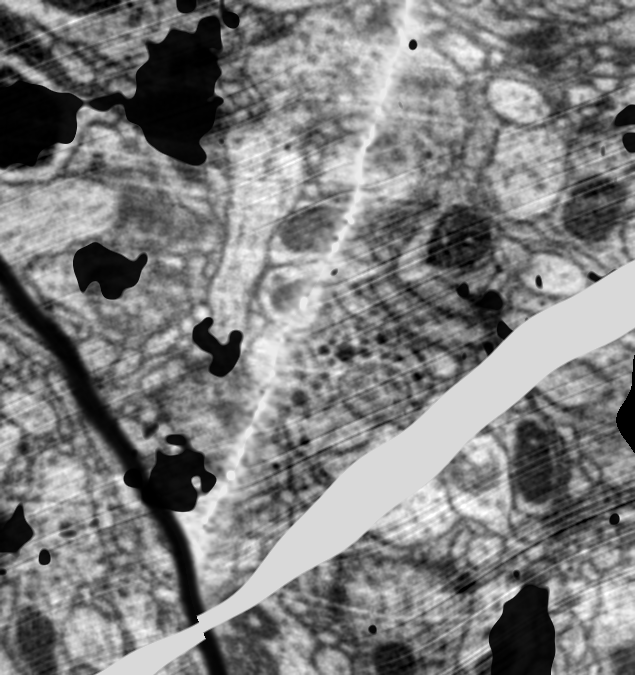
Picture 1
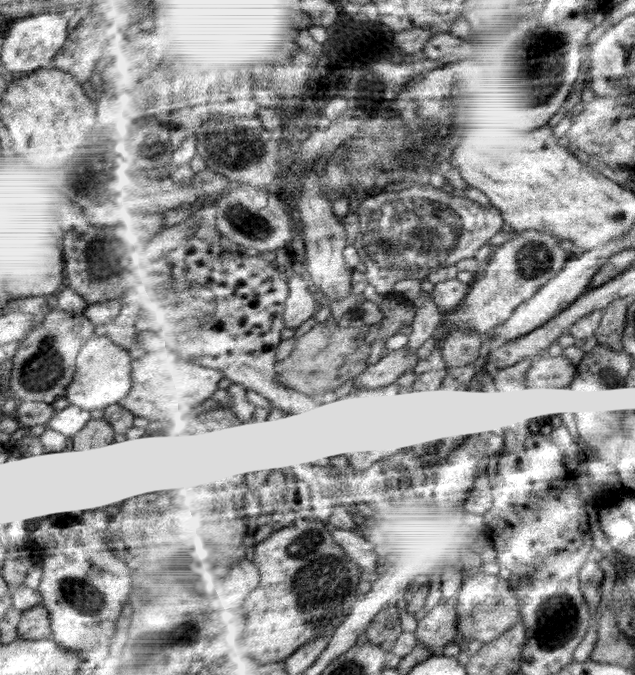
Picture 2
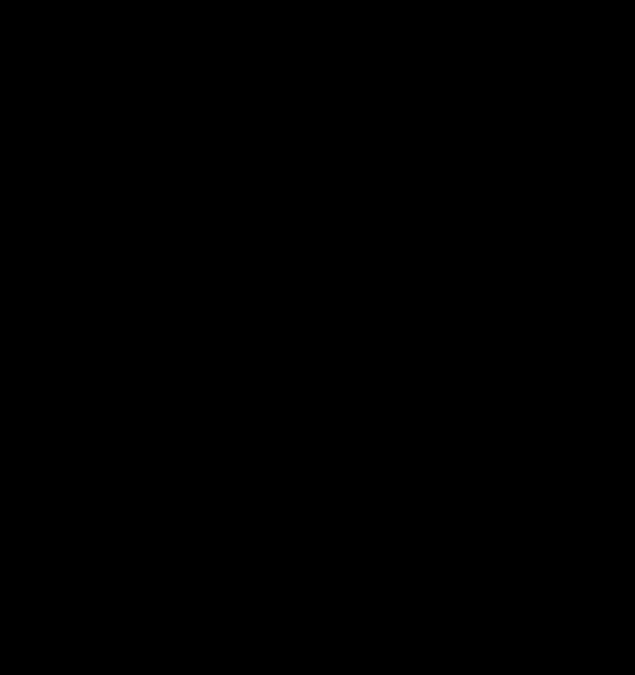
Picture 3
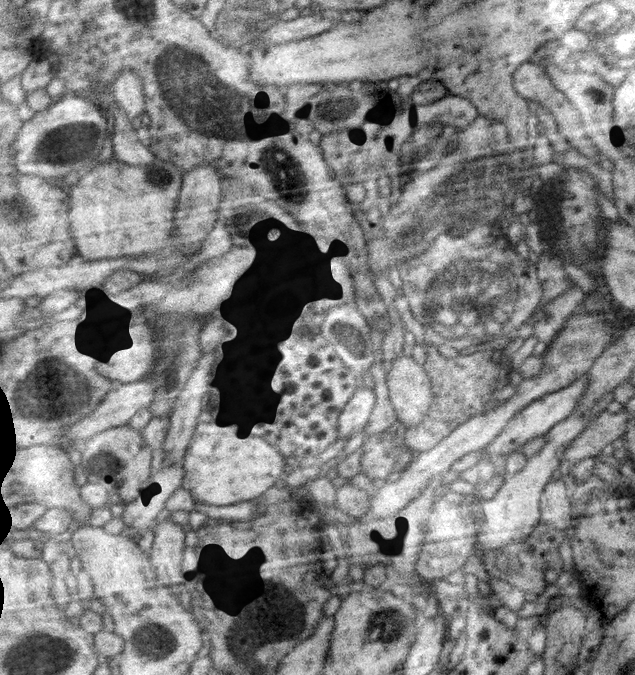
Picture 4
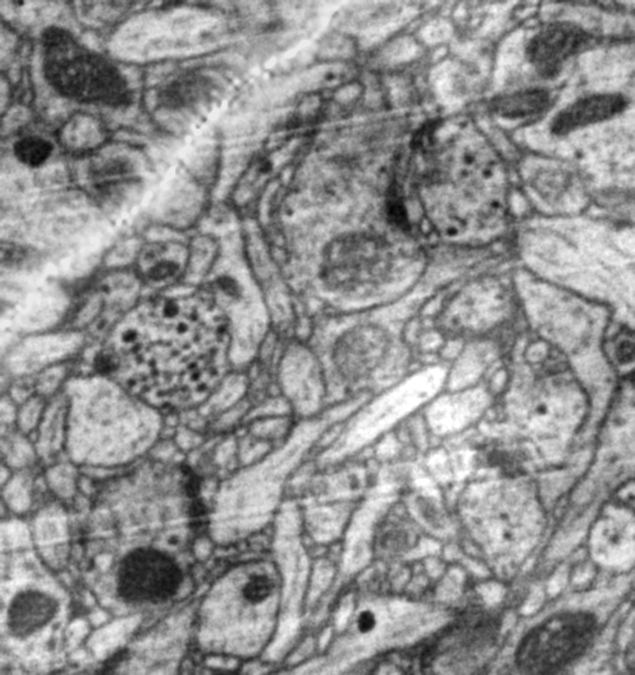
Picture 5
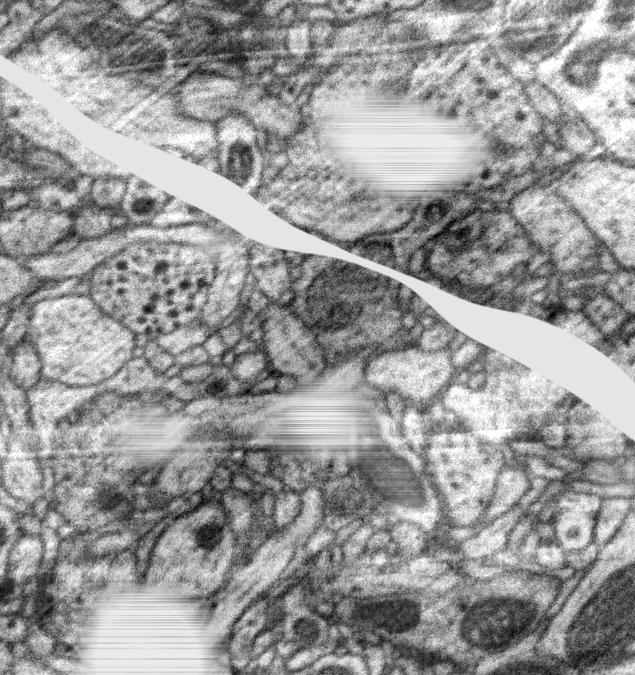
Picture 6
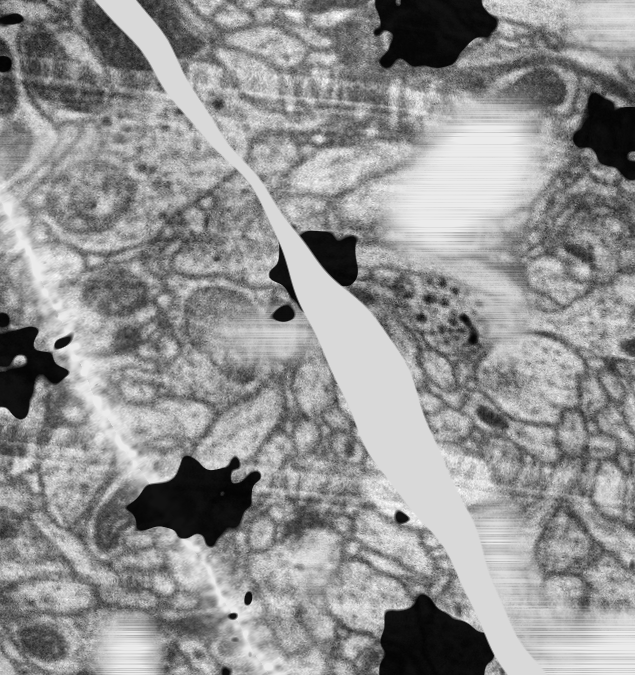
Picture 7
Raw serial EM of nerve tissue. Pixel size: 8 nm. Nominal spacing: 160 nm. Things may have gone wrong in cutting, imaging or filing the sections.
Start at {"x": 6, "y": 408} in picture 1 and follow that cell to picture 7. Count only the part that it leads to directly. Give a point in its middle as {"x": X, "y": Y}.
{"x": 185, "y": 419}

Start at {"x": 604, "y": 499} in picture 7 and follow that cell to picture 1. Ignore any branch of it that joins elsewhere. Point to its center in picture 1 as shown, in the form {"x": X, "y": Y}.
{"x": 478, "y": 481}

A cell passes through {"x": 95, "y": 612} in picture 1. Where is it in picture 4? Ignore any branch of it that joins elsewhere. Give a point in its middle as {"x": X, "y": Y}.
{"x": 564, "y": 627}

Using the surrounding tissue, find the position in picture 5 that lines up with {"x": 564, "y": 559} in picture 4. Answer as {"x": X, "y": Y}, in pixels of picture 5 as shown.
{"x": 448, "y": 524}

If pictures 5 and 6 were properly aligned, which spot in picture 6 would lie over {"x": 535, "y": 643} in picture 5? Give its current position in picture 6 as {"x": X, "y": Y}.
{"x": 485, "y": 611}

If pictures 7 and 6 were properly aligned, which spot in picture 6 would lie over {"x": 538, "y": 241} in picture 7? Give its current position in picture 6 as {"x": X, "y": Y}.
{"x": 59, "y": 199}

